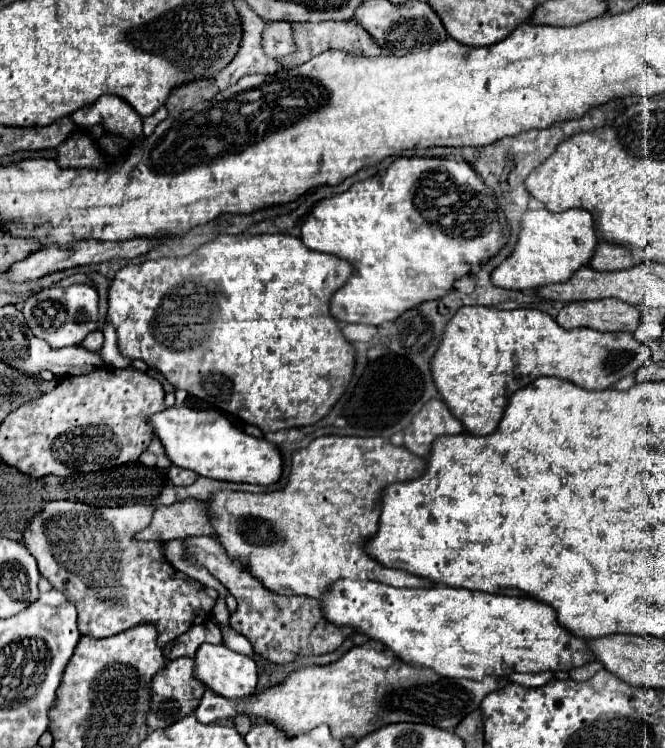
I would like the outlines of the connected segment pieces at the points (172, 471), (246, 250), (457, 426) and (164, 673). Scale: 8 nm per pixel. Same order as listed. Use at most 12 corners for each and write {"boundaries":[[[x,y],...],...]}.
{"boundaries":[[[179,466],[169,468],[169,482],[189,486],[197,474]],[[291,234],[125,266],[125,356],[267,432],[355,372],[351,262]],[[435,398],[405,430],[405,448],[427,458],[439,436],[463,424]],[[193,658],[167,662],[151,680],[149,730],[199,706]]]}

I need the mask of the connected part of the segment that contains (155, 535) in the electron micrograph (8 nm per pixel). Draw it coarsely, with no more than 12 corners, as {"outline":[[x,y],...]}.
{"outline":[[205,502],[159,504],[135,538],[215,536]]}

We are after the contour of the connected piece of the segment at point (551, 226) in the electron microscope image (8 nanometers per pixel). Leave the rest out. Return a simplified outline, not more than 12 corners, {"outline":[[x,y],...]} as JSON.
{"outline":[[529,210],[491,282],[537,290],[595,256],[587,210]]}

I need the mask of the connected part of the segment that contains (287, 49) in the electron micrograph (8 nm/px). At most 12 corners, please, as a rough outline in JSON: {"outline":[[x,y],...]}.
{"outline":[[271,22],[263,32],[267,56],[295,52],[293,26]]}

